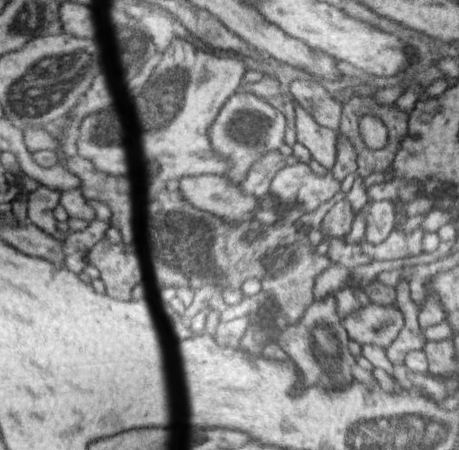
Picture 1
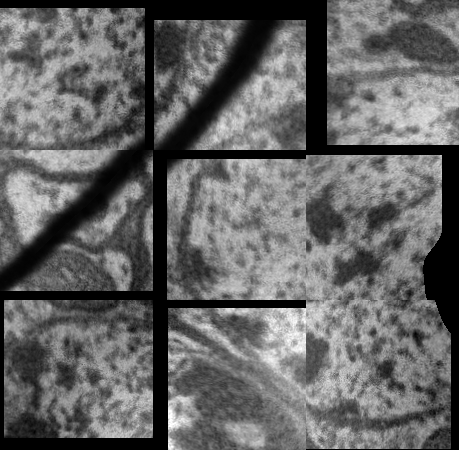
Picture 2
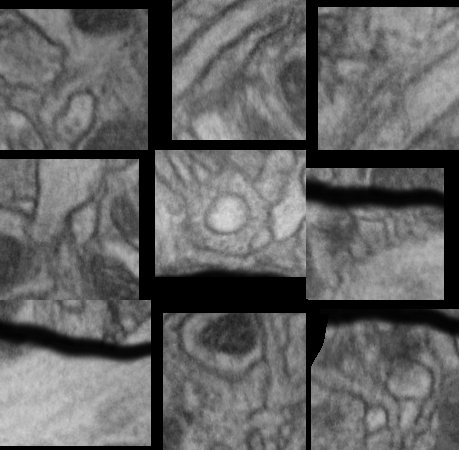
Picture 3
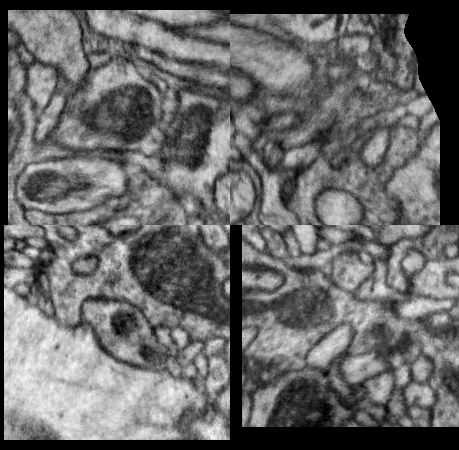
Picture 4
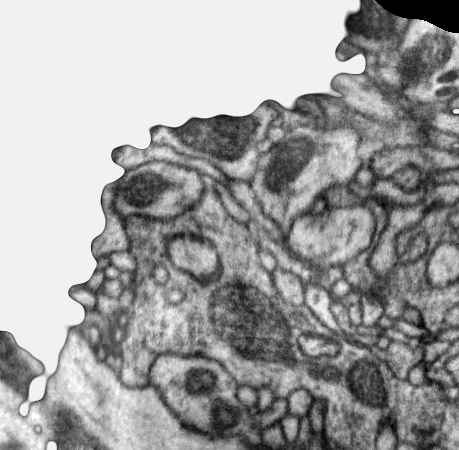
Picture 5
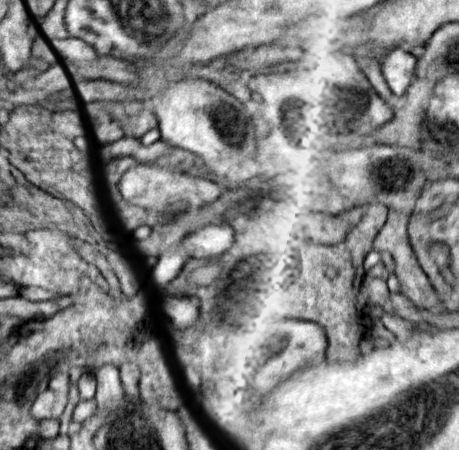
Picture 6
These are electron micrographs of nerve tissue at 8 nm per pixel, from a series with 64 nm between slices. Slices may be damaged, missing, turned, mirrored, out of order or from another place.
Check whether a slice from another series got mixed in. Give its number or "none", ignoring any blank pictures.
2

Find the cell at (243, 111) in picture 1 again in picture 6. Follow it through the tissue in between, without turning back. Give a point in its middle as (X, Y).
(152, 188)

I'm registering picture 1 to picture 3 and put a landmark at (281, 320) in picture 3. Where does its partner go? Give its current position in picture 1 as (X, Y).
(50, 129)

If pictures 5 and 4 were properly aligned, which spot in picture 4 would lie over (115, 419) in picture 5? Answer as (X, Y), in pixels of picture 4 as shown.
(45, 369)

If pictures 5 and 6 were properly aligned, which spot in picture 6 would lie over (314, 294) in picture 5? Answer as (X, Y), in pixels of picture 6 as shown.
(179, 245)

